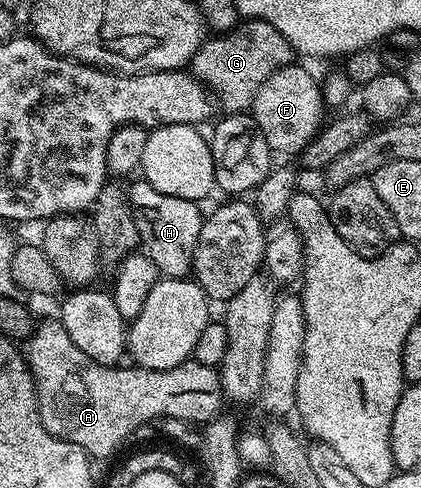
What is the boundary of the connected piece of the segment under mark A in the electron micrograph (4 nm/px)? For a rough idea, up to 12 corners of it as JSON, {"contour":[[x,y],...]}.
{"contour":[[41,321],[25,342],[41,424],[107,458],[164,418],[225,406],[214,366],[97,364]]}

